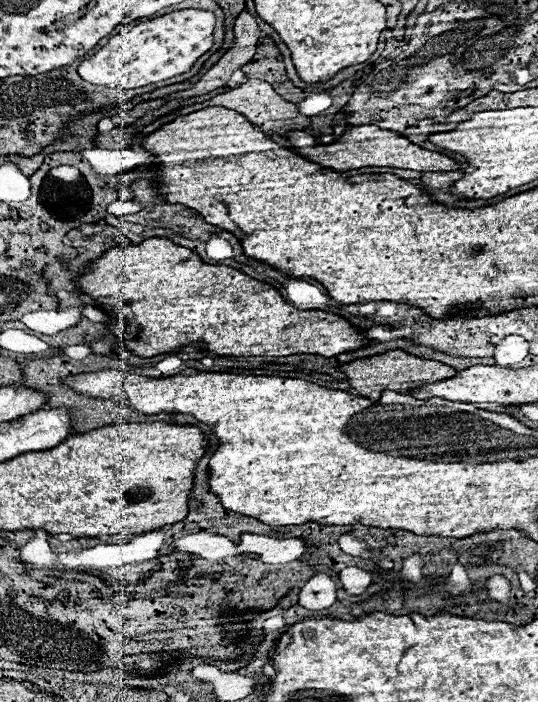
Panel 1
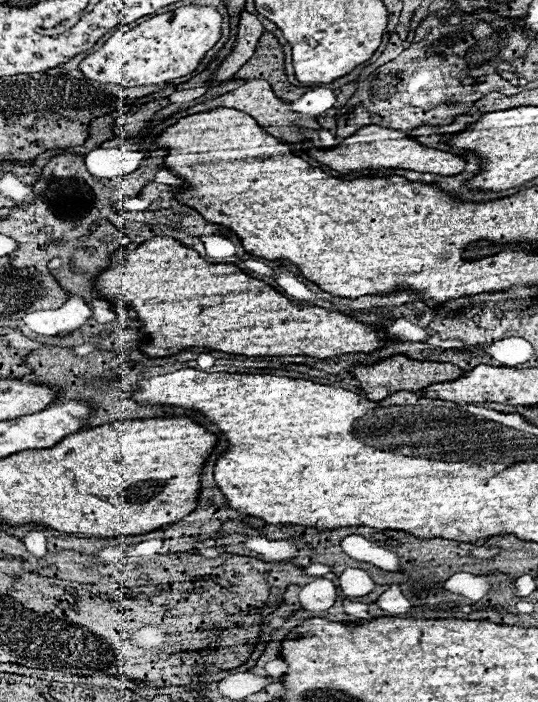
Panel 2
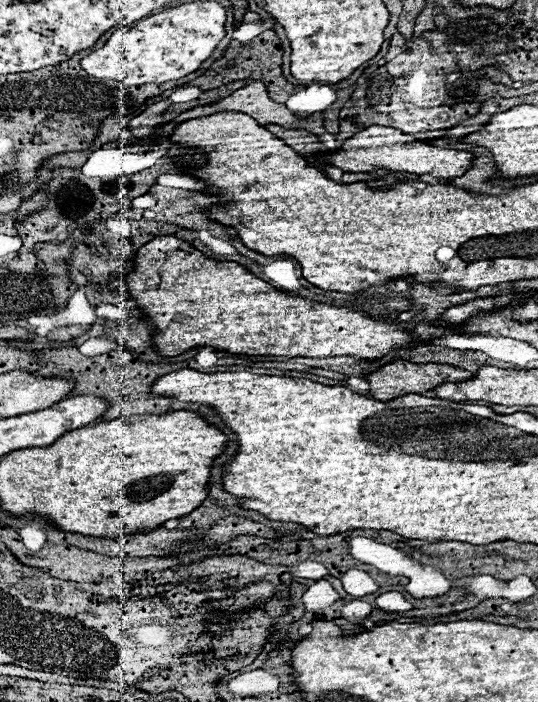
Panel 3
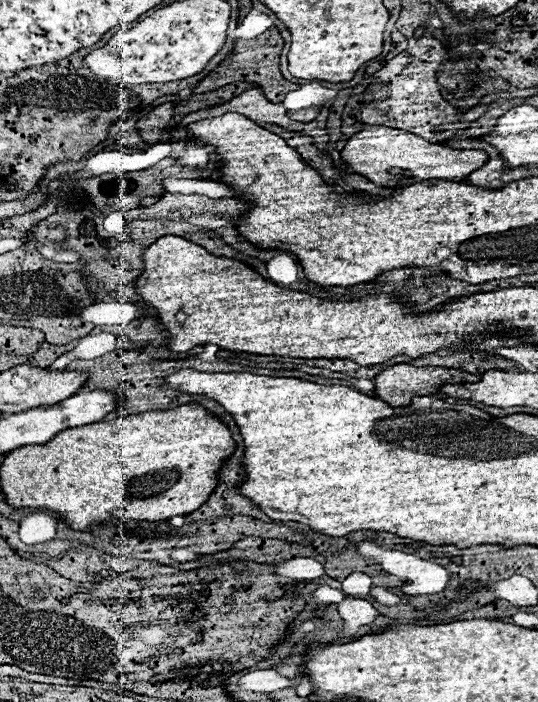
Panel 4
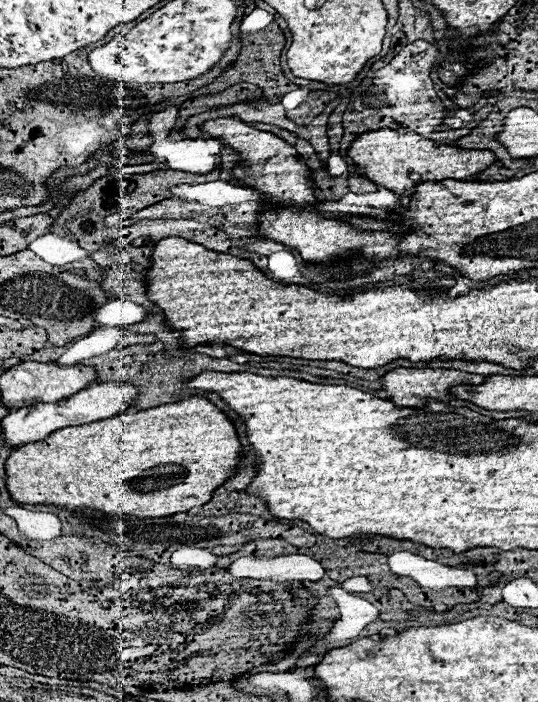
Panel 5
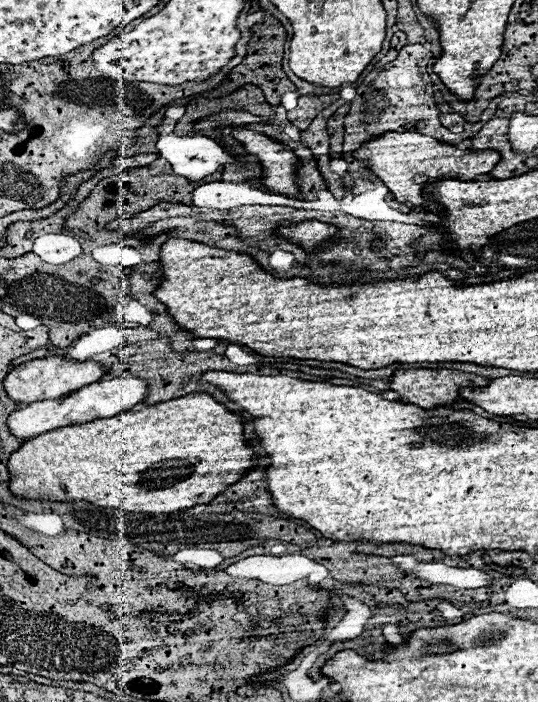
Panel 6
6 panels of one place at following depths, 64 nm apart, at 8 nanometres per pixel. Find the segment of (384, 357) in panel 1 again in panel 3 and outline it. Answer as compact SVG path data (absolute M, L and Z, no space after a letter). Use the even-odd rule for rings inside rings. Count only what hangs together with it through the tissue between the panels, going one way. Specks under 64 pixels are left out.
M396 360L392 364L382 366L380 370L372 372L370 376L366 376L366 380L370 382L370 396L382 402L394 400L398 396L406 396L406 394L424 394L440 384L446 382L462 382L462 380L470 380L474 378L474 374L470 374L468 370L456 368L456 366L448 366L448 364L412 364L406 360Z

